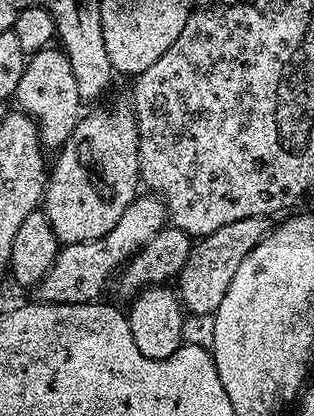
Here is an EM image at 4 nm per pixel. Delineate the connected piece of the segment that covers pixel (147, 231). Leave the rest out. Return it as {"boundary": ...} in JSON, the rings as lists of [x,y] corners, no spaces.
{"boundary":[[[143,193],[136,197],[135,200],[127,206],[125,213],[121,213],[121,221],[109,229],[101,237],[93,241],[84,243],[69,243],[59,248],[59,256],[55,259],[55,264],[45,273],[45,277],[40,281],[39,286],[34,288],[33,295],[41,303],[94,303],[100,298],[99,295],[107,287],[107,282],[112,282],[113,276],[122,268],[127,260],[131,259],[138,253],[168,222],[167,204],[162,199],[151,193]]]}

